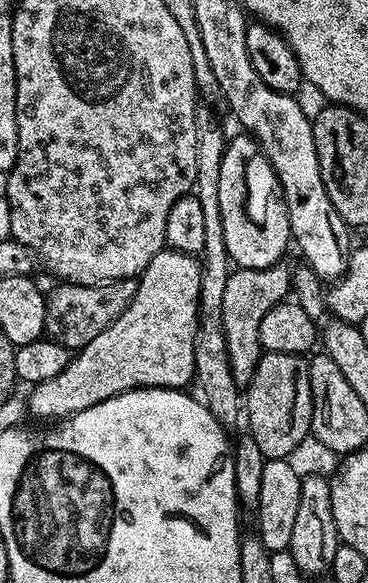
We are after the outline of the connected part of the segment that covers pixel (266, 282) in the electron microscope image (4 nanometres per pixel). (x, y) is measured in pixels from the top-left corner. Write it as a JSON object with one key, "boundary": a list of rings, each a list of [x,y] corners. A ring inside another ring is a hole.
{"boundary":[[[280,262],[268,268],[236,267],[228,274],[225,294],[222,295],[221,322],[227,340],[228,361],[233,378],[239,386],[251,383],[257,362],[264,351],[260,338],[261,320],[273,306],[288,299],[291,289],[292,269]]]}

